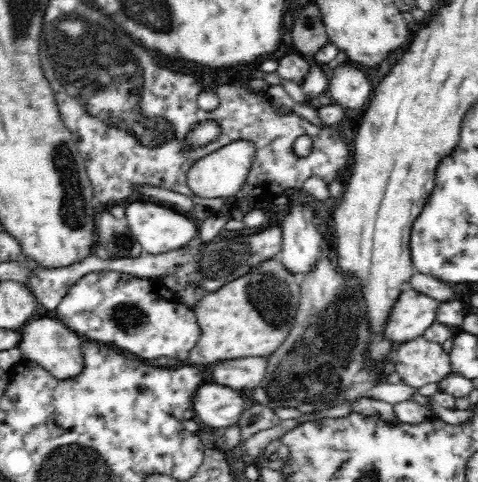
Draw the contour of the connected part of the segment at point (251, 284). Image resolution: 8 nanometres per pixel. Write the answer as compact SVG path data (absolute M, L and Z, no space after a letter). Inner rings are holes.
M273 259L253 267L249 273L189 305L201 330L201 337L189 351L185 363L215 365L239 357L271 355L285 341L293 325L301 295L297 281L299 279L295 275L285 272L285 268Z

